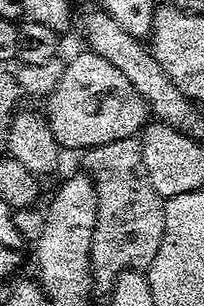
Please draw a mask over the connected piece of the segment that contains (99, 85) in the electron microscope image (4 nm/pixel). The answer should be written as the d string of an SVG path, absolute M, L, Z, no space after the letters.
M82 51L64 64L57 85L45 98L46 125L64 150L86 151L96 145L134 138L148 124L149 110L115 67L97 54Z

